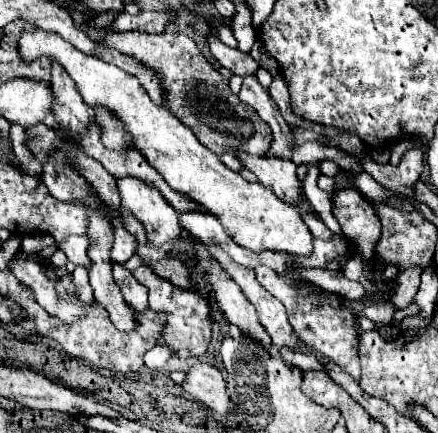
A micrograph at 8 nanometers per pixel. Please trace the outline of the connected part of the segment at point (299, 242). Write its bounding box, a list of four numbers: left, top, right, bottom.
[19,28,313,256]

